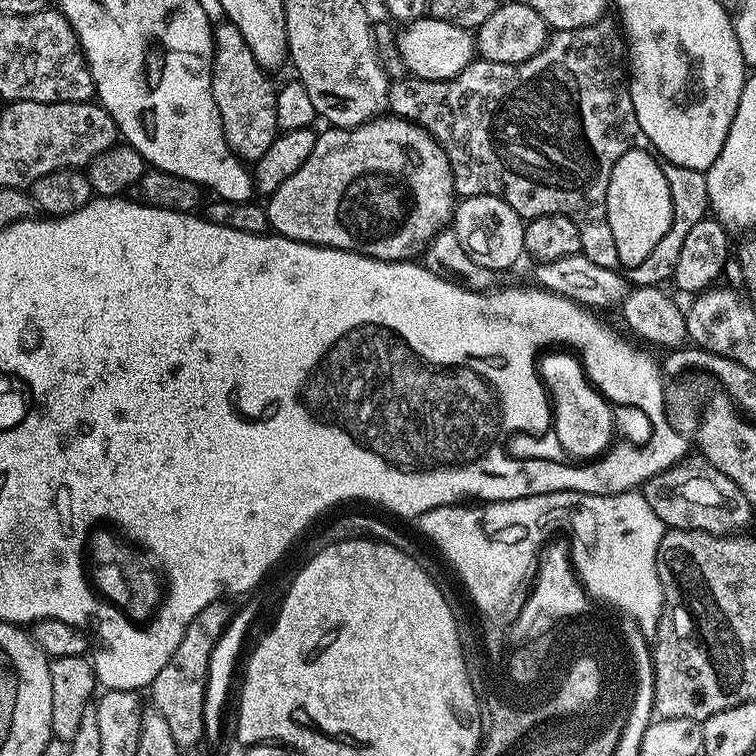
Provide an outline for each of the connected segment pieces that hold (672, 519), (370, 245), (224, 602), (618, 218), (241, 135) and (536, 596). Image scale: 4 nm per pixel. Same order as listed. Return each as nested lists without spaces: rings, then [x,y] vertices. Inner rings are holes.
[[[685,458],[671,464],[642,485],[650,510],[654,510],[654,514],[658,514],[660,521],[669,529],[685,528],[717,534],[736,534],[747,529],[744,527],[752,520],[754,506],[746,494],[742,494],[740,487],[709,460],[695,459]]]
[[[391,114],[381,115],[375,120],[367,120],[356,128],[329,127],[328,132],[320,132],[314,142],[314,150],[310,150],[310,158],[274,190],[272,196],[267,197],[268,223],[271,231],[277,236],[285,236],[291,240],[297,240],[303,244],[317,244],[320,248],[337,248],[343,252],[361,252],[363,256],[369,256],[375,260],[391,260],[393,262],[412,262],[423,253],[431,244],[432,239],[445,231],[453,223],[454,213],[458,203],[452,167],[446,158],[446,154],[440,149],[440,143],[419,124],[405,120]]]
[[[227,599],[215,600],[206,606],[206,610],[194,614],[190,626],[186,626],[186,634],[182,634],[182,642],[178,642],[178,650],[170,654],[170,662],[158,670],[158,678],[154,678],[150,686],[151,707],[159,716],[166,718],[166,726],[170,726],[170,734],[174,734],[174,742],[182,750],[188,750],[205,739],[204,699],[210,658],[234,615],[233,606],[228,604],[231,603]]]
[[[632,148],[611,168],[610,184],[607,186],[607,224],[613,231],[620,265],[625,269],[653,257],[659,239],[672,228],[674,193],[670,190],[663,165],[653,157],[655,155],[649,149]]]
[[[220,22],[212,34],[212,93],[214,106],[222,118],[222,130],[231,155],[245,162],[261,160],[276,141],[276,90],[269,73],[250,54],[246,38],[233,24]]]
[[[567,539],[555,540],[545,543],[538,553],[538,563],[534,569],[534,583],[526,598],[526,602],[522,606],[522,610],[518,614],[518,618],[512,621],[512,625],[516,627],[516,636],[532,636],[532,632],[542,632],[540,638],[550,640],[551,624],[564,622],[569,618],[581,617],[578,615],[587,608],[588,604],[590,605],[590,597],[584,591],[584,586],[580,583],[580,578],[576,575],[575,568],[572,567],[572,553],[569,541]]]

